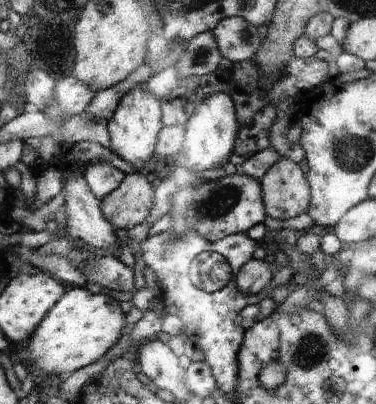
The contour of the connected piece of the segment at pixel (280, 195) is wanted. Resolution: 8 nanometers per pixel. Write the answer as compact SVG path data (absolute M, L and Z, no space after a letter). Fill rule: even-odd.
M279 158L260 180L266 216L285 220L308 212L310 186L296 162Z

